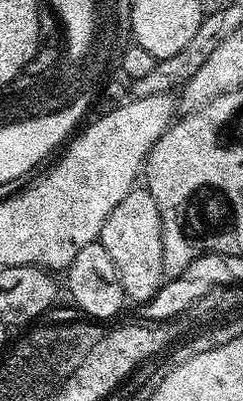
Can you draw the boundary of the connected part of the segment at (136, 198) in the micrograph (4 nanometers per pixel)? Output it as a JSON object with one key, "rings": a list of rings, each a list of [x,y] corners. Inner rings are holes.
{"rings":[[[134,187],[119,203],[101,228],[99,244],[111,255],[117,277],[126,298],[130,302],[146,303],[161,289],[163,271],[163,239],[161,238],[161,216],[155,199],[144,187]]]}

